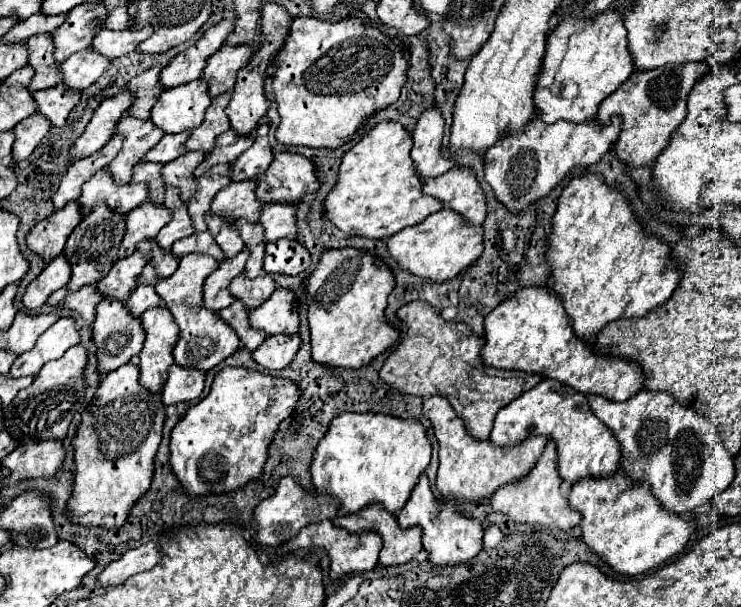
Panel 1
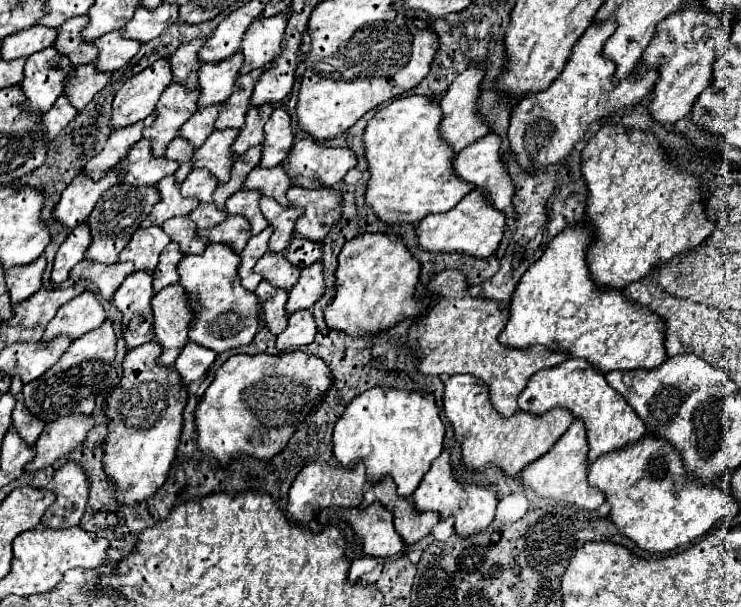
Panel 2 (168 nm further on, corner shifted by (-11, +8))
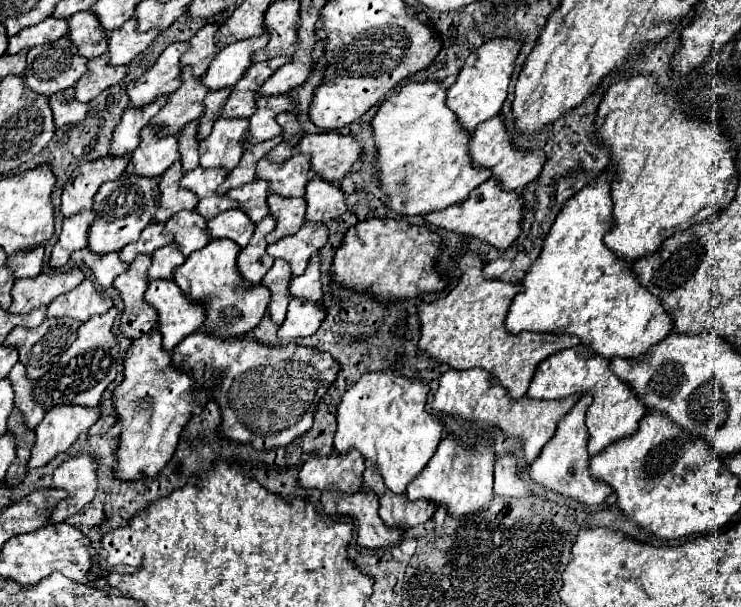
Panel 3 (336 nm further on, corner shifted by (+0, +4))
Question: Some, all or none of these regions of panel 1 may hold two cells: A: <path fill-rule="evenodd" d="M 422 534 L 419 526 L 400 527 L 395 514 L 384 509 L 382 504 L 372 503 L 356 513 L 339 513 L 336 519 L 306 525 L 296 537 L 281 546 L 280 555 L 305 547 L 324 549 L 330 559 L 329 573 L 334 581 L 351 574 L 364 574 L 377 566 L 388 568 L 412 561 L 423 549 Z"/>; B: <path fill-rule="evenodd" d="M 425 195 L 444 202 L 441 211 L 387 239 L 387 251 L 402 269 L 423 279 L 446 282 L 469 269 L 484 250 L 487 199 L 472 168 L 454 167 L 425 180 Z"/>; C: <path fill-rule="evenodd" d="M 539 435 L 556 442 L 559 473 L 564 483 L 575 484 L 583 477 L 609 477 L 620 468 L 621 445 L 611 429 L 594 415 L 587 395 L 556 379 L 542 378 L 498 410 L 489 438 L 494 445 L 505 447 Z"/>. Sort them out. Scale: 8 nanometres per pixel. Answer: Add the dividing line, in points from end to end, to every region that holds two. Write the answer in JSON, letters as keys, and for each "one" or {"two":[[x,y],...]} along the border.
{"A":{"two":[[333,520],[350,532],[359,532],[363,528],[376,531],[382,541],[379,565]]},"B":{"two":[[445,206],[456,210],[470,223],[482,225]]},"C":"one"}

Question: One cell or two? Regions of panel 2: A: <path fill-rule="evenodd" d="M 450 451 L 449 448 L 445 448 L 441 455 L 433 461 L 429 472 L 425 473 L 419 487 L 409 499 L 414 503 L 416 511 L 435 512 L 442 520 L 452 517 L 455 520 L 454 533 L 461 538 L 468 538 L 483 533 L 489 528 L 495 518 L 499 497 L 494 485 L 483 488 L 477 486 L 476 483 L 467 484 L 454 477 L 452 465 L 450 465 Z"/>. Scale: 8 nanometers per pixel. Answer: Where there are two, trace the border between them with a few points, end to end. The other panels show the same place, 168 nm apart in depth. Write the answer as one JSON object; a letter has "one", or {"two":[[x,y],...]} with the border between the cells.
{"A":"one"}

